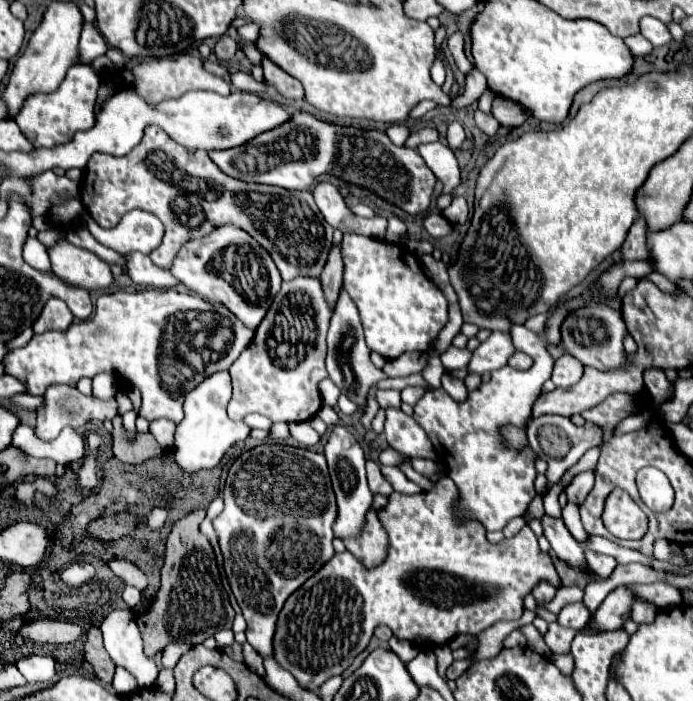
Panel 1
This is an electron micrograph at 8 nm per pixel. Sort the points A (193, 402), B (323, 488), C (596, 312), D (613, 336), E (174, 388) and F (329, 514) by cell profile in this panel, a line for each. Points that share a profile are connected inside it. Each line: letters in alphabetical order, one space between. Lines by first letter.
A
B F
C D
E

